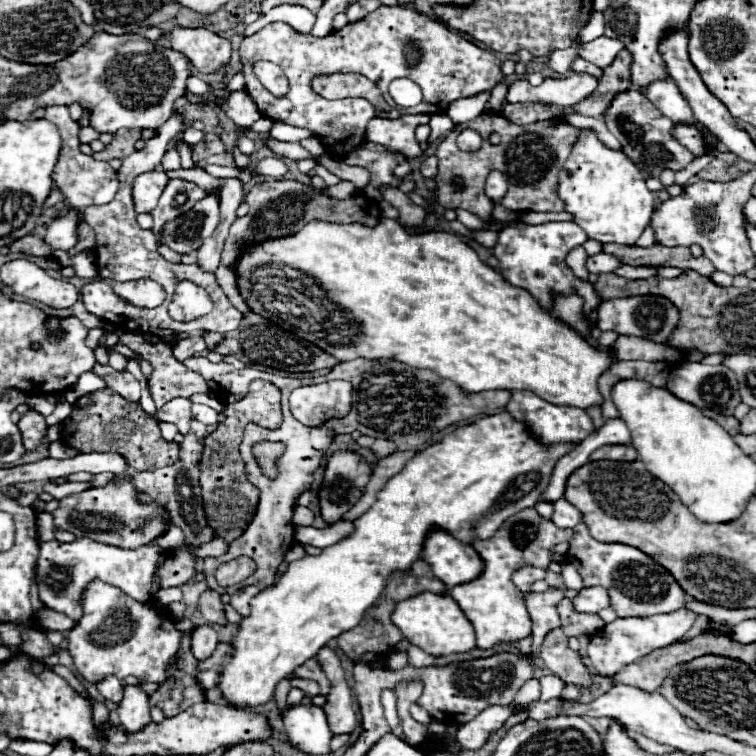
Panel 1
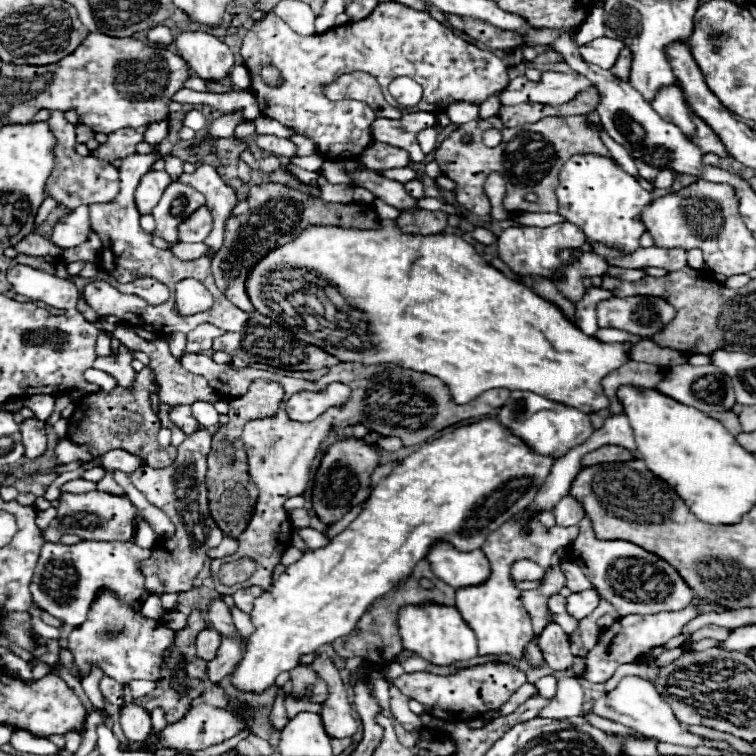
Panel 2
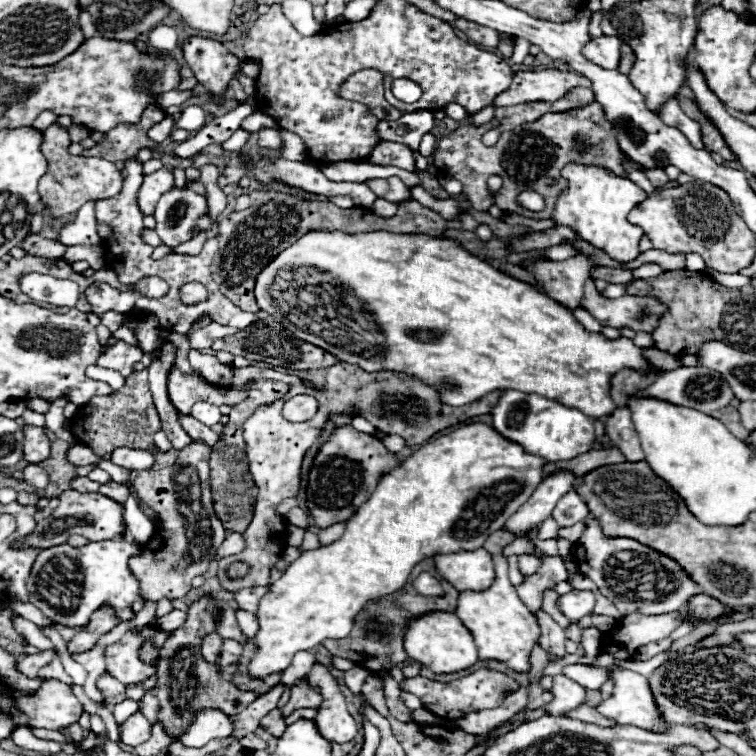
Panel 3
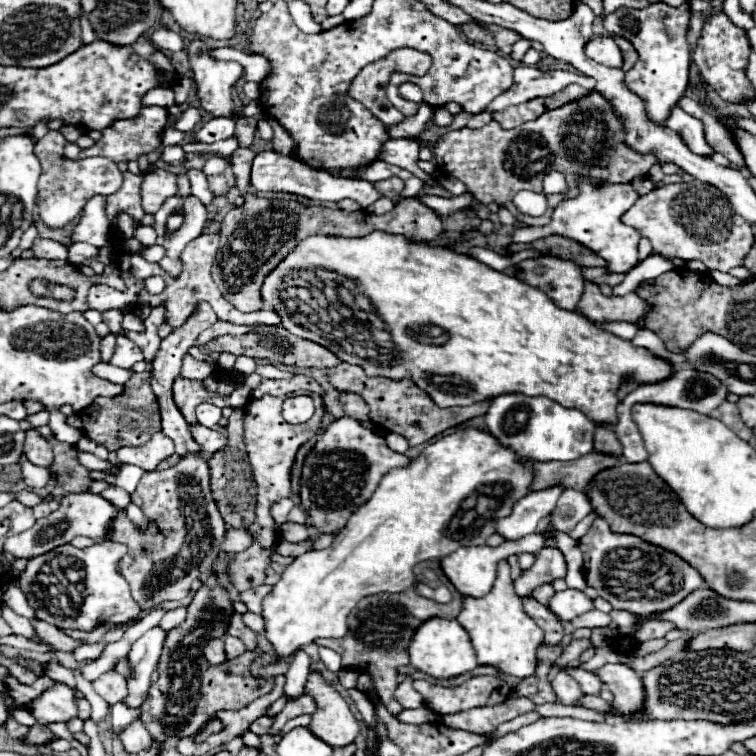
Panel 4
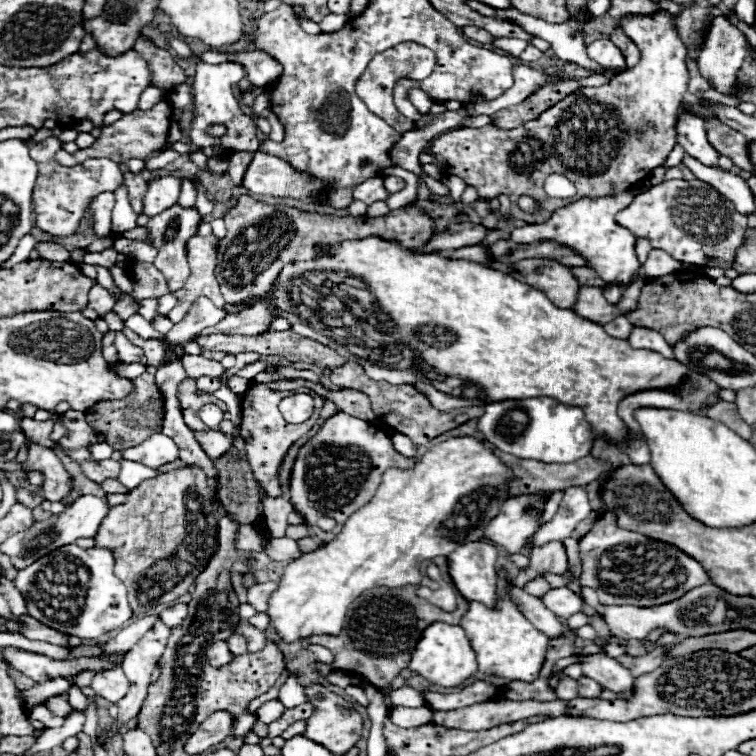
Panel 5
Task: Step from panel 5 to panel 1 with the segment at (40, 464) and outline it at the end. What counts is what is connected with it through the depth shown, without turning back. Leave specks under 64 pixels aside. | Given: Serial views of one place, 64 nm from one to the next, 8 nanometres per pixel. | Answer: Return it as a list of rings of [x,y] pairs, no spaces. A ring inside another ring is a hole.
[[[28,410],[20,416],[20,422],[18,422],[18,428],[22,430],[22,442],[28,452],[36,450],[44,436],[46,436],[46,430],[48,430],[48,424],[46,424],[46,418],[42,414],[38,414],[36,410]]]

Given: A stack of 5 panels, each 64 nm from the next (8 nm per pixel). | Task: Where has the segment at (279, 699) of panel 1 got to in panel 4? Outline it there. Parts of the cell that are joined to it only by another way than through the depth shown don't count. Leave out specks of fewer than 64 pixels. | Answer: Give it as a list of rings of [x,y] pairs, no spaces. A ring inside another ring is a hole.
[[[262,716],[262,718],[258,718],[258,722],[254,722],[250,726],[250,730],[254,734],[268,734],[270,728],[272,728],[272,724],[274,724],[274,716]]]

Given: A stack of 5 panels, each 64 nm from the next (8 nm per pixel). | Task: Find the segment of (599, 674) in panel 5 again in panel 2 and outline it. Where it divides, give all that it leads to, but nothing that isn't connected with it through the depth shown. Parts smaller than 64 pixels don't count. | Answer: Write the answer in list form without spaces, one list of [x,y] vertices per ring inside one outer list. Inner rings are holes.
[[[626,676],[620,680],[620,684],[615,689],[606,693],[603,697],[596,700],[590,710],[592,714],[612,720],[612,722],[620,722],[632,730],[642,732],[644,736],[650,738],[658,738],[658,742],[668,742],[668,744],[678,744],[678,746],[688,746],[688,748],[698,748],[698,746],[706,746],[706,748],[718,748],[718,750],[730,750],[736,752],[730,744],[722,742],[722,740],[710,740],[710,738],[702,738],[698,734],[688,732],[678,718],[674,716],[674,712],[670,710],[670,706],[662,700],[662,696],[656,692],[656,688],[636,676]]]

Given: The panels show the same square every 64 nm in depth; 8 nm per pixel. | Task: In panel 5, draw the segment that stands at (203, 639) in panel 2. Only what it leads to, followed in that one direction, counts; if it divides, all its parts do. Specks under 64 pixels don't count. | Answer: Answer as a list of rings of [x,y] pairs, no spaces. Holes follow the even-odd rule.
[[[214,642],[214,644],[210,644],[206,654],[208,654],[208,662],[212,666],[216,666],[216,668],[224,666],[224,664],[228,664],[232,660],[232,654],[230,654],[226,642]]]

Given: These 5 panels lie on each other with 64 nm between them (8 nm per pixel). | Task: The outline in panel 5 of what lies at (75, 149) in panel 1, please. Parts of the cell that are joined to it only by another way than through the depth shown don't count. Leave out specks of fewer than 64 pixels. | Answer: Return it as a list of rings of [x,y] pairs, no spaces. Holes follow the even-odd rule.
[[[50,136],[30,146],[30,156],[38,164],[38,178],[34,186],[34,212],[36,226],[52,236],[70,236],[80,228],[82,218],[88,216],[90,202],[100,192],[114,192],[122,184],[122,172],[118,164],[108,158],[90,158],[78,166],[60,166],[54,154],[62,148],[56,136]]]

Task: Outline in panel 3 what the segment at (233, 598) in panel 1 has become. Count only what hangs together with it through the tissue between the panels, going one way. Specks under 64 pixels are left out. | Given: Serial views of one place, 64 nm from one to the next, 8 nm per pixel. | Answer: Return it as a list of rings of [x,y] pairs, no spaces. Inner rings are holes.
[[[264,586],[244,588],[244,590],[234,592],[234,600],[238,602],[240,610],[246,610],[246,612],[256,612],[258,600],[260,600],[266,592],[268,592],[268,588]]]

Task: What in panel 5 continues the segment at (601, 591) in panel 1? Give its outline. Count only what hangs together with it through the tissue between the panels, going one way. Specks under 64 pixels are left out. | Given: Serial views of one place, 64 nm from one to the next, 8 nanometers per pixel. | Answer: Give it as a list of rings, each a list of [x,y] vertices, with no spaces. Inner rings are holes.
[[[552,588],[542,598],[542,602],[548,610],[554,610],[554,614],[558,614],[558,618],[562,620],[568,620],[570,616],[580,612],[584,604],[584,600],[578,594],[574,594],[570,588]]]

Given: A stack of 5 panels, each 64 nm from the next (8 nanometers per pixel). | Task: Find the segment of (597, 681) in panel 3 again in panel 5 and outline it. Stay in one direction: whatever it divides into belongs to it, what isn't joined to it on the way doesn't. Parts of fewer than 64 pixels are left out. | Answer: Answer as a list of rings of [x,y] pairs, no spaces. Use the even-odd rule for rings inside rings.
[[[580,676],[578,680],[578,696],[582,698],[598,698],[602,692],[600,684],[594,682],[592,678],[586,678],[586,676]]]

